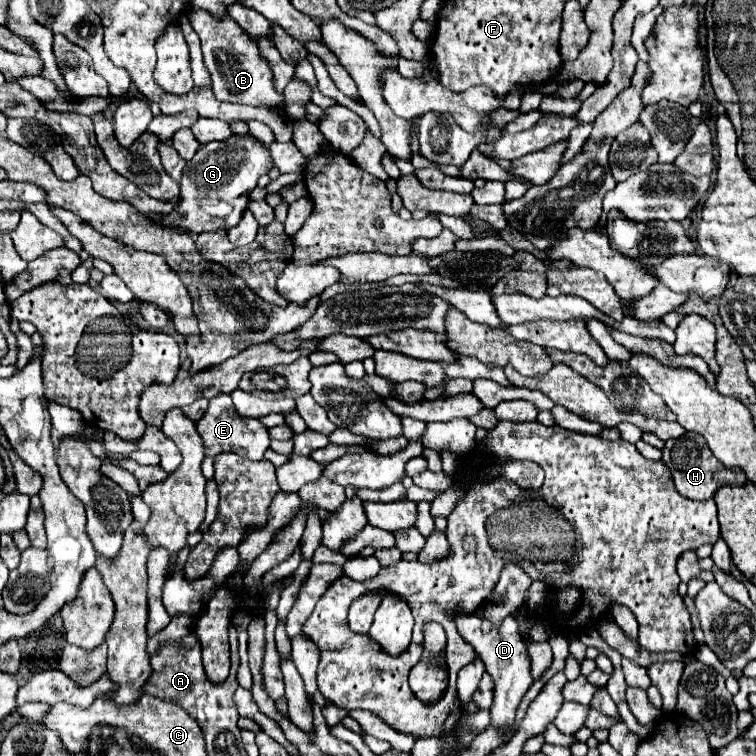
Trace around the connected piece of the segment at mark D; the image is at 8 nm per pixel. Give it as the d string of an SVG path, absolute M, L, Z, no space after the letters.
M463 614L457 620L457 630L463 636L465 642L469 642L475 648L475 654L483 660L487 672L491 674L495 682L495 698L491 706L491 724L493 726L505 726L513 724L515 720L515 710L523 698L523 694L529 690L533 684L531 680L531 664L527 656L527 642L519 632L519 624L513 618L503 620L499 630L491 632L481 632L481 618L475 614Z

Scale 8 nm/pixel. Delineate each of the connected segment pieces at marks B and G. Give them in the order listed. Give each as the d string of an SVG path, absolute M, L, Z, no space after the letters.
M193 8L189 12L189 22L201 40L203 58L207 70L211 72L215 98L223 102L253 104L281 110L283 94L277 94L273 90L273 74L269 70L269 64L259 56L257 44L229 16L227 20L215 20L215 16L211 16L209 12Z
M231 136L223 142L211 142L201 146L193 160L187 162L187 166L183 168L181 174L181 194L179 194L179 202L175 204L171 214L159 214L159 216L151 216L151 220L155 224L163 224L163 228L175 228L179 232L191 232L191 234L199 234L199 232L215 232L215 230L229 230L235 224L239 224L243 210L247 208L247 196L249 192L257 186L257 180L267 174L267 170L271 168L271 156L269 152L251 136L247 138L239 138L239 136Z

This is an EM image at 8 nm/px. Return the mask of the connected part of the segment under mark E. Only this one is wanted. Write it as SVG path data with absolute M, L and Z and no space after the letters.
M219 394L209 400L209 408L197 422L197 432L203 438L207 456L215 456L219 452L235 452L249 460L263 460L265 450L269 448L269 434L267 428L257 418L245 418L235 412L229 394Z

